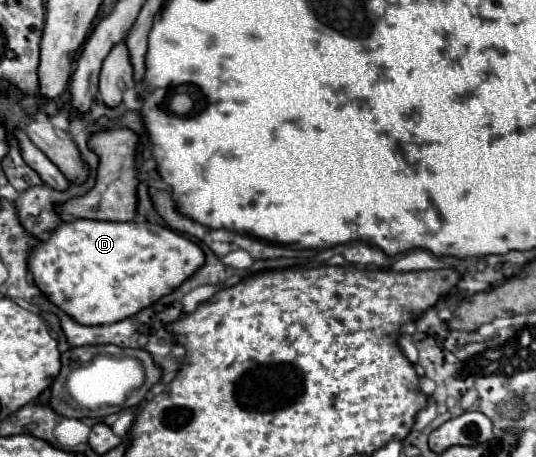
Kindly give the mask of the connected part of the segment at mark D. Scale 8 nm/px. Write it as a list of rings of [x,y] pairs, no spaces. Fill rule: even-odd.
[[[71,220],[57,226],[49,240],[41,242],[29,258],[29,270],[37,286],[79,324],[113,324],[137,314],[171,294],[205,264],[205,254],[193,240],[183,234],[149,222],[95,222]]]

